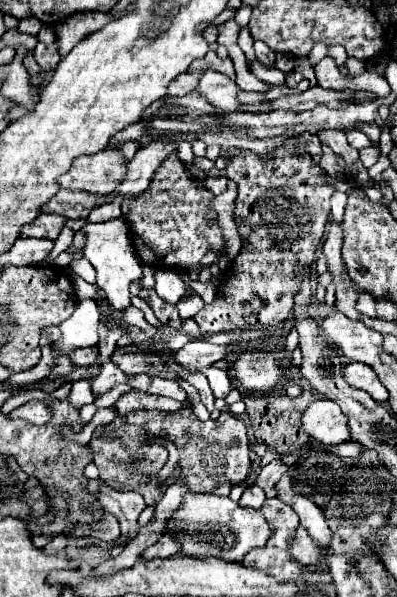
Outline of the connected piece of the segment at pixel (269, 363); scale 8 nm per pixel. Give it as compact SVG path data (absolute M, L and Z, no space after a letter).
M257 350L237 354L237 360L231 364L231 370L235 374L235 382L249 392L275 388L285 372L275 358L267 358Z

